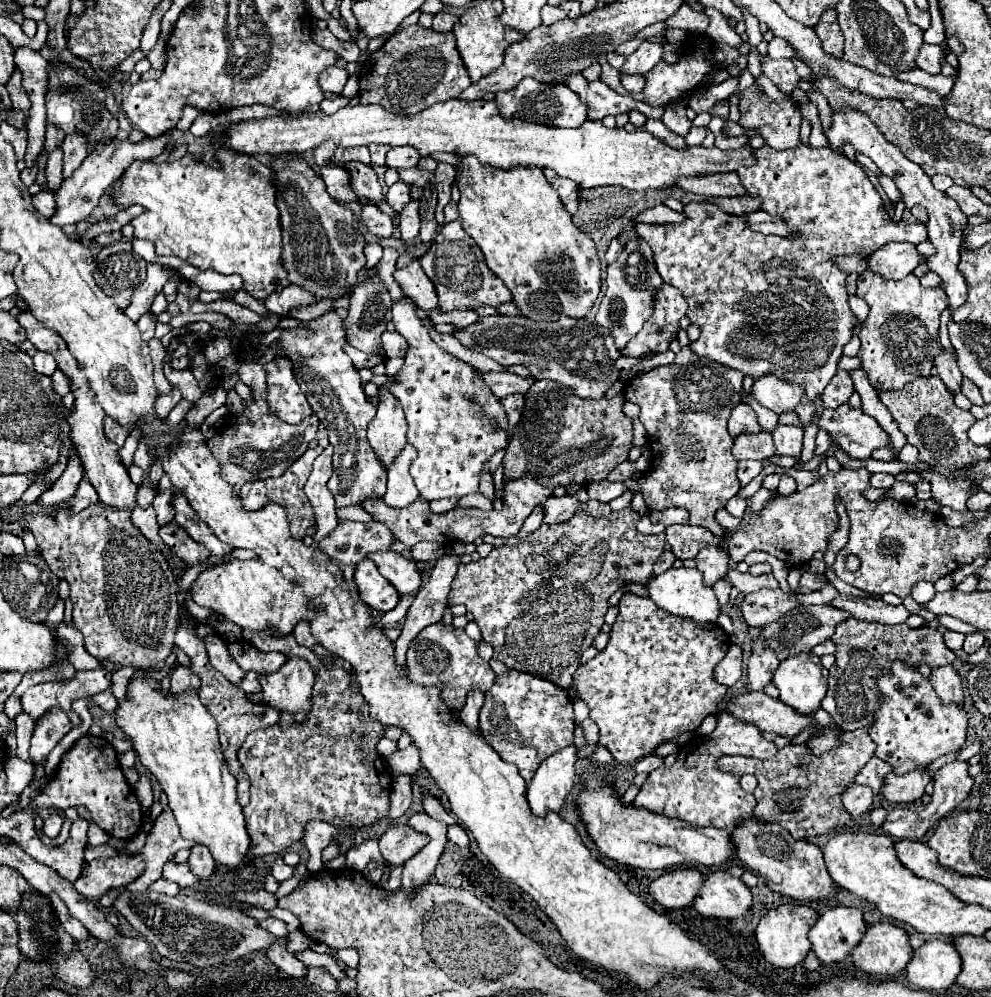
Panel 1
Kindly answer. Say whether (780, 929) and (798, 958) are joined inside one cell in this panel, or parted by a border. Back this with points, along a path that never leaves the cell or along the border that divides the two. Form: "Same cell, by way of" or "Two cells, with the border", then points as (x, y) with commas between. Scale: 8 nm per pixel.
Same cell, by way of (787, 945)

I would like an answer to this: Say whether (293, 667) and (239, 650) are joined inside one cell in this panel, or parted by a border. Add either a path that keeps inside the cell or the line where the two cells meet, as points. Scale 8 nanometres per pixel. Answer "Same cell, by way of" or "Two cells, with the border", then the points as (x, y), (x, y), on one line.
Two cells, with the border (258, 673), (275, 672), (275, 669), (278, 669), (284, 662), (286, 662), (286, 658), (288, 657)

